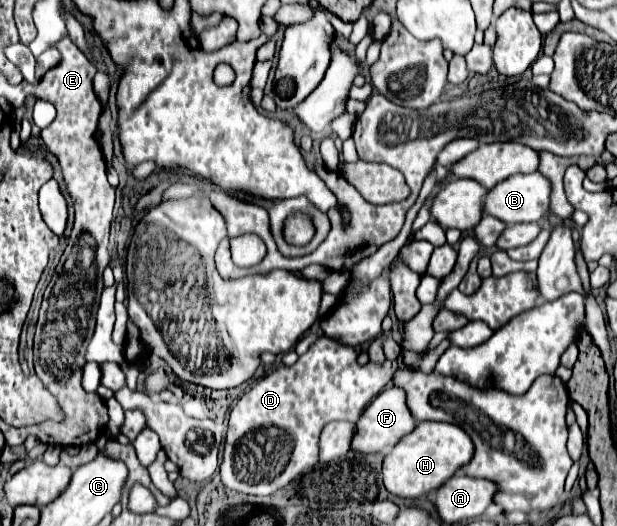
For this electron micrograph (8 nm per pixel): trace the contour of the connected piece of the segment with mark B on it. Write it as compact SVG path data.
M539 172L533 174L515 174L507 180L495 184L483 198L483 210L495 218L499 218L505 224L517 224L517 222L537 222L545 212L549 210L549 190L551 186Z

